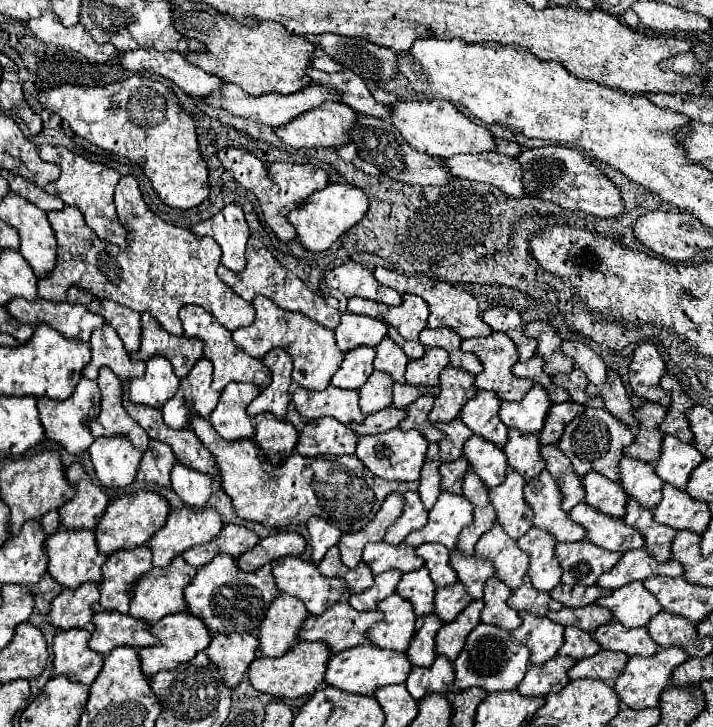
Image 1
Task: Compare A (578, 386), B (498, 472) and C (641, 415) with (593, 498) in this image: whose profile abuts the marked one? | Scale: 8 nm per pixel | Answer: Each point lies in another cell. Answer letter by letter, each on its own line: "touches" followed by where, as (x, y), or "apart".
A: apart
B: apart
C: apart

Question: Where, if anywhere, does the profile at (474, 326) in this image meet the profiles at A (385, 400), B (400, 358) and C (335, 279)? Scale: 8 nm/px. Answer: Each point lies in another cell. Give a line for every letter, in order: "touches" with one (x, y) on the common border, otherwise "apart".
A: apart
B: apart
C: touches (384, 285)

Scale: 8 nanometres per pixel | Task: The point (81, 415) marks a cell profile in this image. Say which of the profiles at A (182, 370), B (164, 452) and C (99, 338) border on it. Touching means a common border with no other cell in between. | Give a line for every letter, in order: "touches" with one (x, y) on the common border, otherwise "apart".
A: apart
B: apart
C: touches (89, 379)

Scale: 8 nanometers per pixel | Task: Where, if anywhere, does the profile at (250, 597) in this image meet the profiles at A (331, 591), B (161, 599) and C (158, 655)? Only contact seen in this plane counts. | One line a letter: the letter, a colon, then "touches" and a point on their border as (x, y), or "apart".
A: touches (274, 579)
B: touches (185, 588)
C: touches (200, 619)

